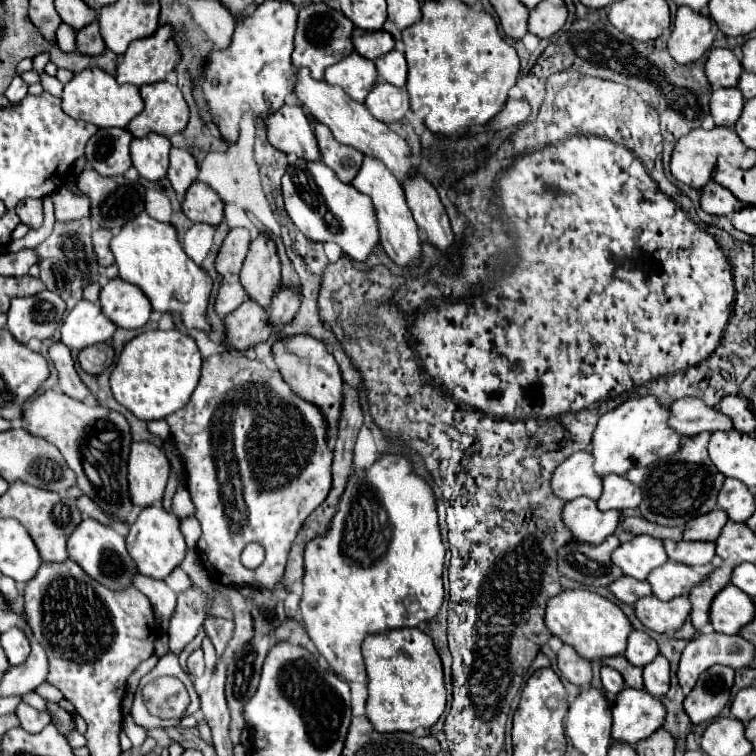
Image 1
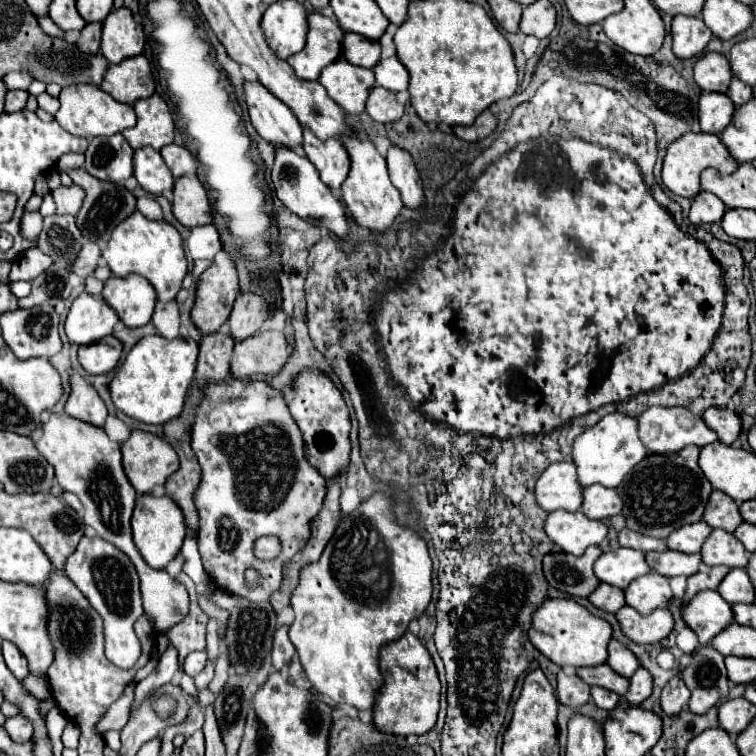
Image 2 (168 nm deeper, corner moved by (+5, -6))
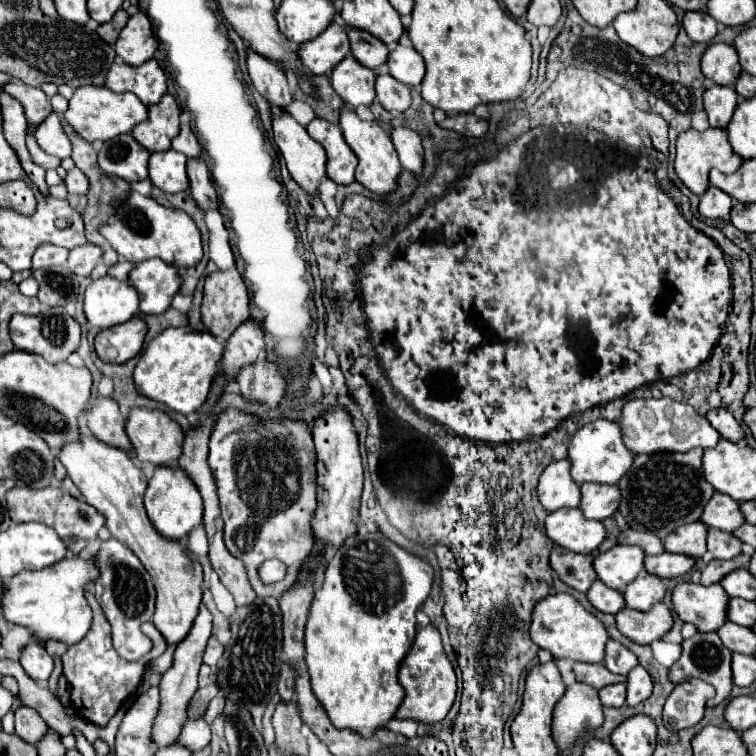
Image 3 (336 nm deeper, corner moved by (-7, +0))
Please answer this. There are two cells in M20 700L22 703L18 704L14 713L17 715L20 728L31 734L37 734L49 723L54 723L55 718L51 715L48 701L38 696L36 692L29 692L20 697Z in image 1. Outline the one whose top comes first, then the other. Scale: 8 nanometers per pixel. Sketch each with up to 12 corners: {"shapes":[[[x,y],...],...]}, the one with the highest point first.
{"shapes":[[[29,692],[20,700],[41,713],[49,714],[51,723],[55,718],[51,715],[48,701]],[[18,704],[20,728],[31,734],[41,732],[51,723],[49,714],[31,705]]]}

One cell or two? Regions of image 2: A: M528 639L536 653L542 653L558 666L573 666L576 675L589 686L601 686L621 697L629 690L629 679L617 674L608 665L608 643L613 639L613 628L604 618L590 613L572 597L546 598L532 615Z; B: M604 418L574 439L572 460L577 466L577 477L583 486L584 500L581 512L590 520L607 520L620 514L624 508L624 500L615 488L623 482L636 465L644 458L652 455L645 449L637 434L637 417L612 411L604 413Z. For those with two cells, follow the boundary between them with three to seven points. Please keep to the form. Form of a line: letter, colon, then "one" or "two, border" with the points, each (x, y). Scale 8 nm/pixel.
A: two, border (606, 663), (580, 666), (577, 669)
B: two, border (583, 487), (591, 483), (600, 483), (614, 488)

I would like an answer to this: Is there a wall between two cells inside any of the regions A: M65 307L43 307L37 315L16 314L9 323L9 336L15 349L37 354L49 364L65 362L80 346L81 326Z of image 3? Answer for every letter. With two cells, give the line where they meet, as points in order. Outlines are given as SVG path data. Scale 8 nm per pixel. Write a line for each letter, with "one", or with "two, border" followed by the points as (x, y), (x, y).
A: one

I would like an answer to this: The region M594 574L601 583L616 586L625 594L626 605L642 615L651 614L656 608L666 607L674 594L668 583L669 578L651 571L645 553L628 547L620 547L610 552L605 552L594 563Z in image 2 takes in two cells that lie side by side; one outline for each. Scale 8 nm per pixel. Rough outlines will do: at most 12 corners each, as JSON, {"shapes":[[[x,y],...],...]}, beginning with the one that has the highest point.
{"shapes":[[[628,547],[601,554],[601,583],[623,591],[651,572],[645,553]],[[651,571],[624,589],[626,605],[642,615],[666,607],[669,578]]]}

